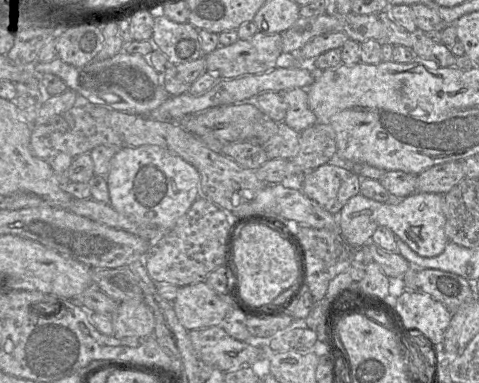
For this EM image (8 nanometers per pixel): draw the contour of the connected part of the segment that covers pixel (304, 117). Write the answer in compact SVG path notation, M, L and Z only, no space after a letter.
M292 88L280 93L287 104L284 123L292 129L302 132L317 122L316 115L308 104L308 94L305 88Z

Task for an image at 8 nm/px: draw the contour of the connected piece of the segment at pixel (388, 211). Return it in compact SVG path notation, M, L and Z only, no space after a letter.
M414 192L403 198L398 204L389 204L358 194L351 197L338 214L340 233L353 249L359 249L370 242L379 226L385 226L421 257L436 257L444 251L448 243L445 233L446 218L443 195Z

